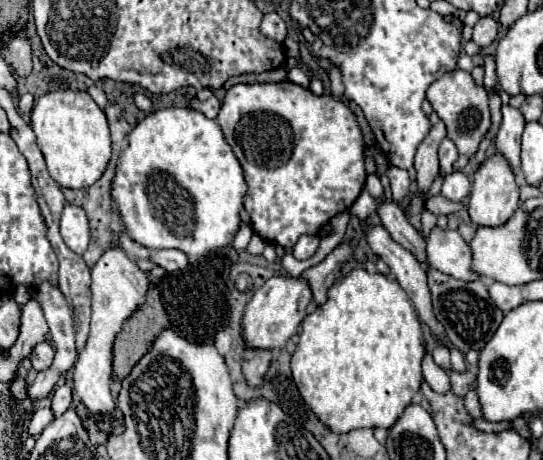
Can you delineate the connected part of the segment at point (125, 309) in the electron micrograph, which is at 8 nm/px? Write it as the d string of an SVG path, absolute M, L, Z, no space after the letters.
M119 246L109 248L99 262L91 268L91 292L93 292L93 314L91 314L91 332L89 340L79 354L75 366L73 366L73 380L75 380L75 392L79 394L81 402L93 412L101 414L115 408L115 402L109 392L111 384L111 344L115 340L115 334L121 330L121 324L143 304L145 292L149 288L147 274L139 270L139 266L125 256L125 252Z

